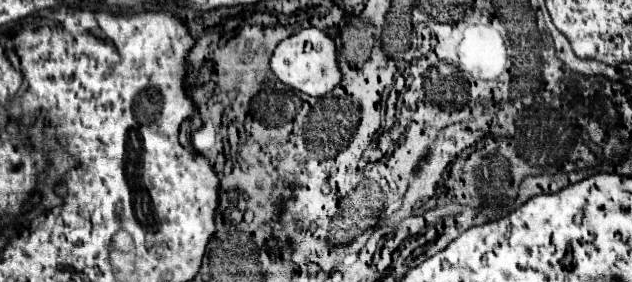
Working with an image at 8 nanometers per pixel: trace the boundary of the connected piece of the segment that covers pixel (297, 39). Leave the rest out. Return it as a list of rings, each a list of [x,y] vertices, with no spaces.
[[[306,28],[298,34],[292,34],[290,38],[282,40],[272,54],[270,66],[272,66],[272,72],[276,74],[276,78],[280,78],[284,84],[288,84],[300,92],[306,92],[310,96],[324,96],[330,90],[334,90],[342,80],[342,72],[340,72],[338,60],[336,60],[336,44],[326,32],[322,32],[318,28]]]

